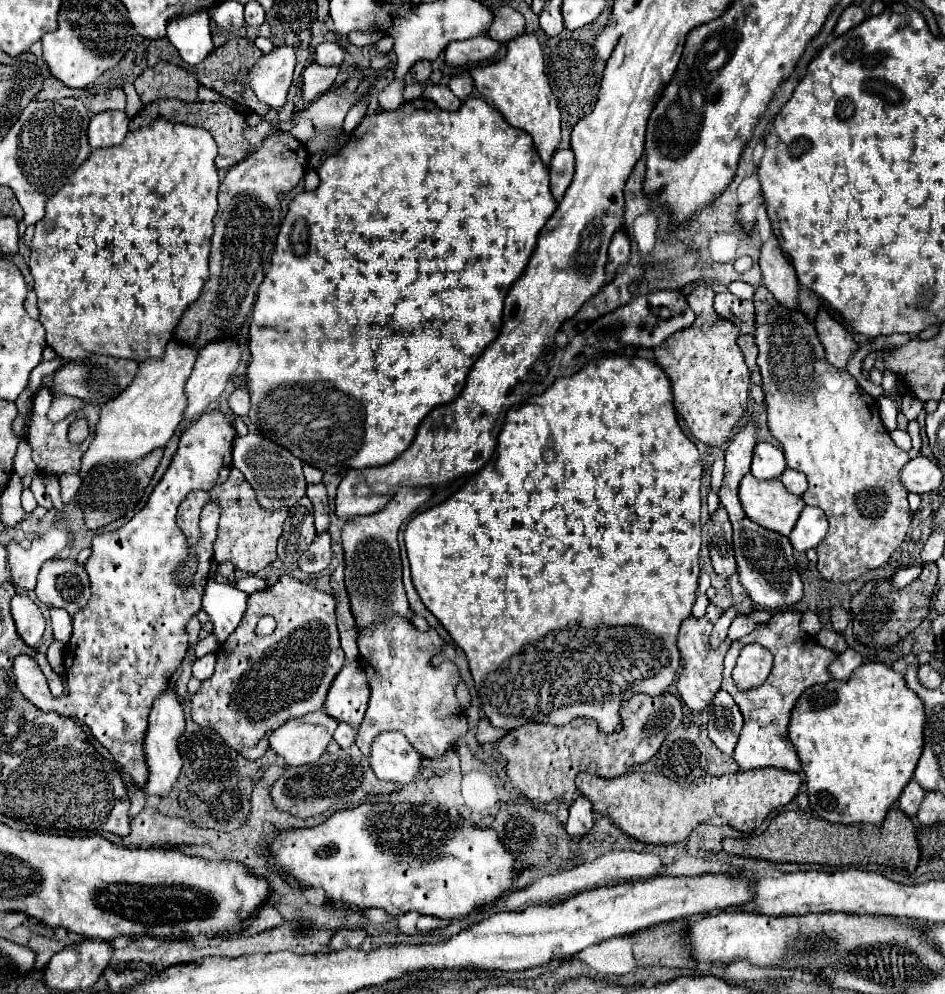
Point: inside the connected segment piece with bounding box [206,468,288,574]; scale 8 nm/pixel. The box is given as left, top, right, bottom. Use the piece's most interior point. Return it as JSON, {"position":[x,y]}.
{"position":[247,534]}

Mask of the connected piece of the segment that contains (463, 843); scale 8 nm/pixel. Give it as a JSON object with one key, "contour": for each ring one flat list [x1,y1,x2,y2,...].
{"contour":[[366,800,364,804,360,804,354,810,342,810,336,812,330,820,326,820,324,824,316,826,316,828,304,828,304,830,286,830,280,836,274,838,274,842,270,844,270,858,272,862,282,868,284,872,292,874,300,884,312,886,312,888,322,888,328,894,328,900,338,904,348,904,360,910,368,910,368,908,382,908,388,914,396,916,400,912,420,912,420,914,430,914,430,916,438,916,438,918,448,918,448,920,460,920,466,918,472,910,480,908,484,902,492,902,498,900,506,890,510,890,512,880,518,876,514,872,514,854,510,854,508,850,502,848,502,842,498,840,494,830,480,830,476,826,472,826,470,822,458,820,454,822,448,814,438,814,432,806,410,806,410,804,396,804,390,806,388,802,374,802,374,800]]}

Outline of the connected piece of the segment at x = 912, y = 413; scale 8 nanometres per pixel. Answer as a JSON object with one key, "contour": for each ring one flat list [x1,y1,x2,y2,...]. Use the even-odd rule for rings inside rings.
{"contour":[[906,394,906,396,902,398,900,412,902,412,908,420,916,420,916,416,922,412,922,408,924,408,924,402,918,402,918,398,916,398,916,396]]}

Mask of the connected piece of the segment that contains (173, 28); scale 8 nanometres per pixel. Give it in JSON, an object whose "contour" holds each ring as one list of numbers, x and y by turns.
{"contour":[[206,10,172,18,166,29,166,37,178,48,182,60,190,66,200,64,214,50,210,36,210,18]]}

